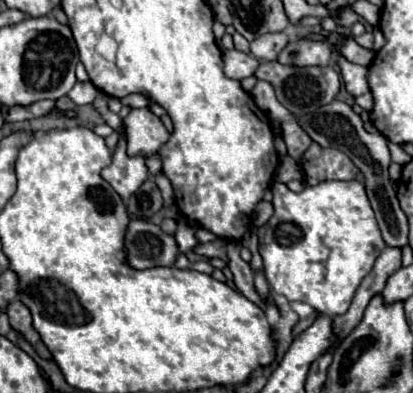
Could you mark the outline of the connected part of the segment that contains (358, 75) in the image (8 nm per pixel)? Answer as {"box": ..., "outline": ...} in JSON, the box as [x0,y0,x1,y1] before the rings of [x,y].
{"box":[337,57,369,97],"outline":[[[341,57],[337,63],[341,67],[345,89],[347,89],[347,93],[351,97],[359,97],[359,95],[369,91],[369,85],[367,85],[367,67],[349,63],[345,57]]]}

